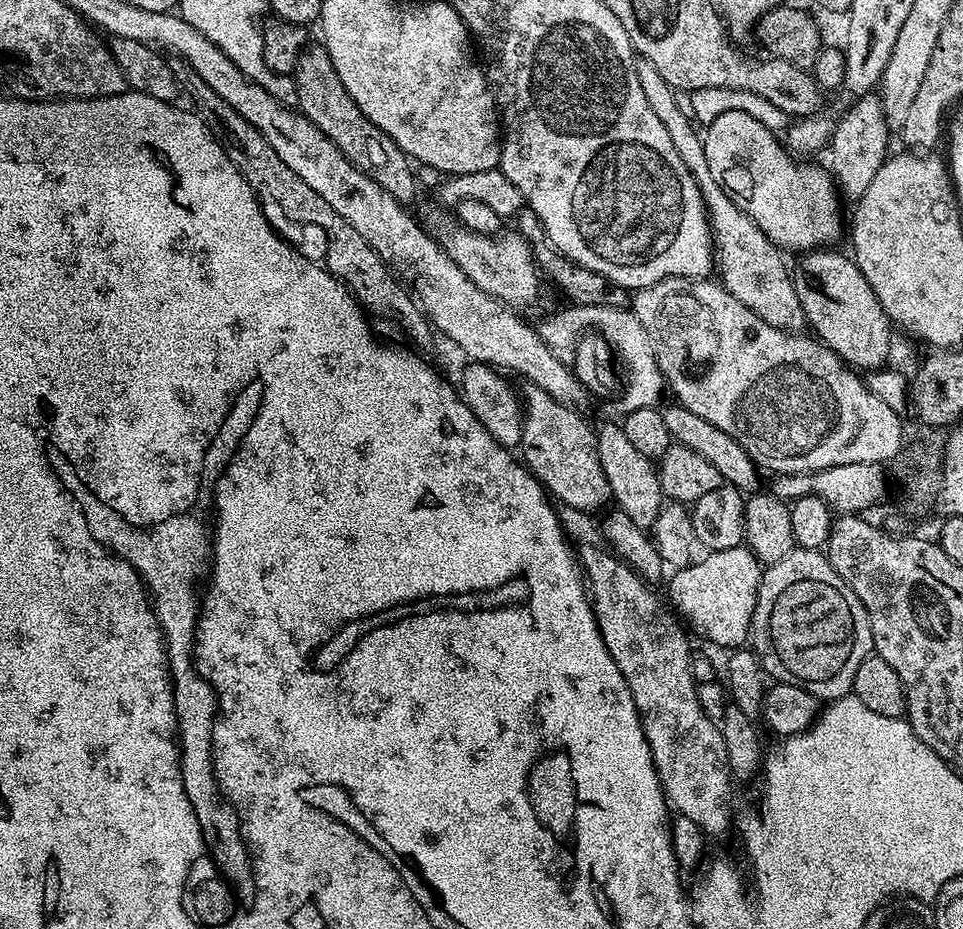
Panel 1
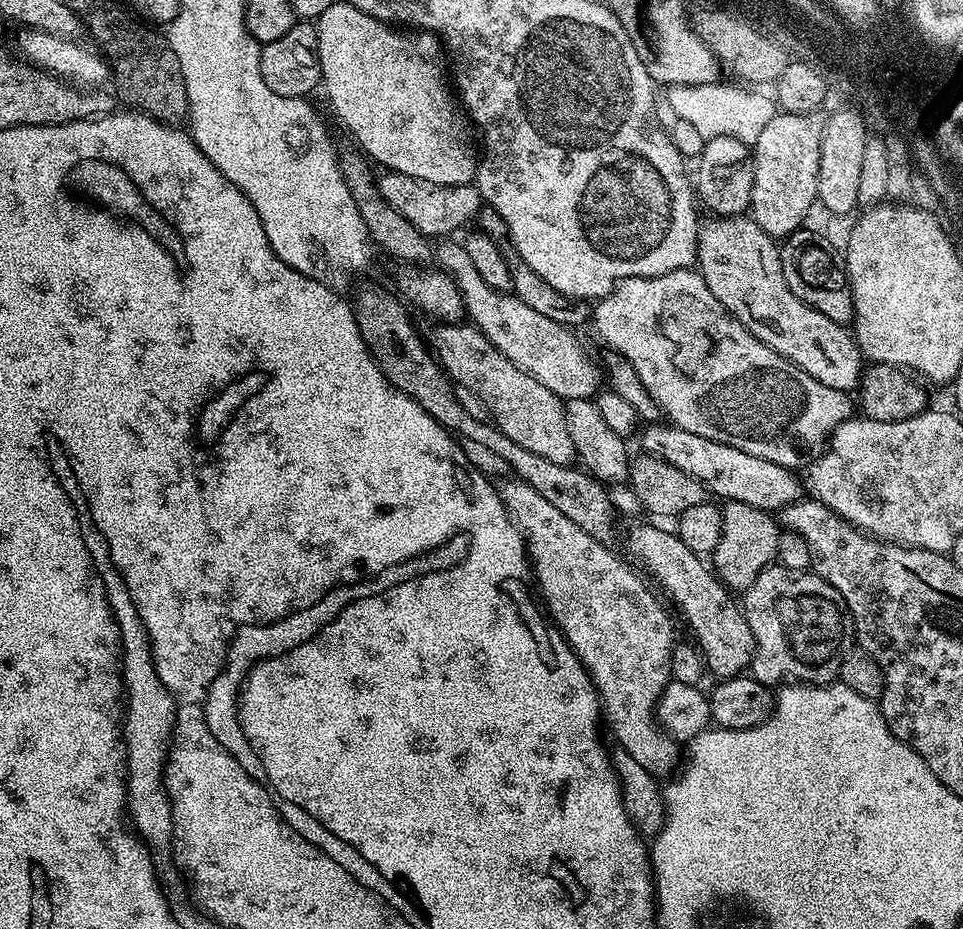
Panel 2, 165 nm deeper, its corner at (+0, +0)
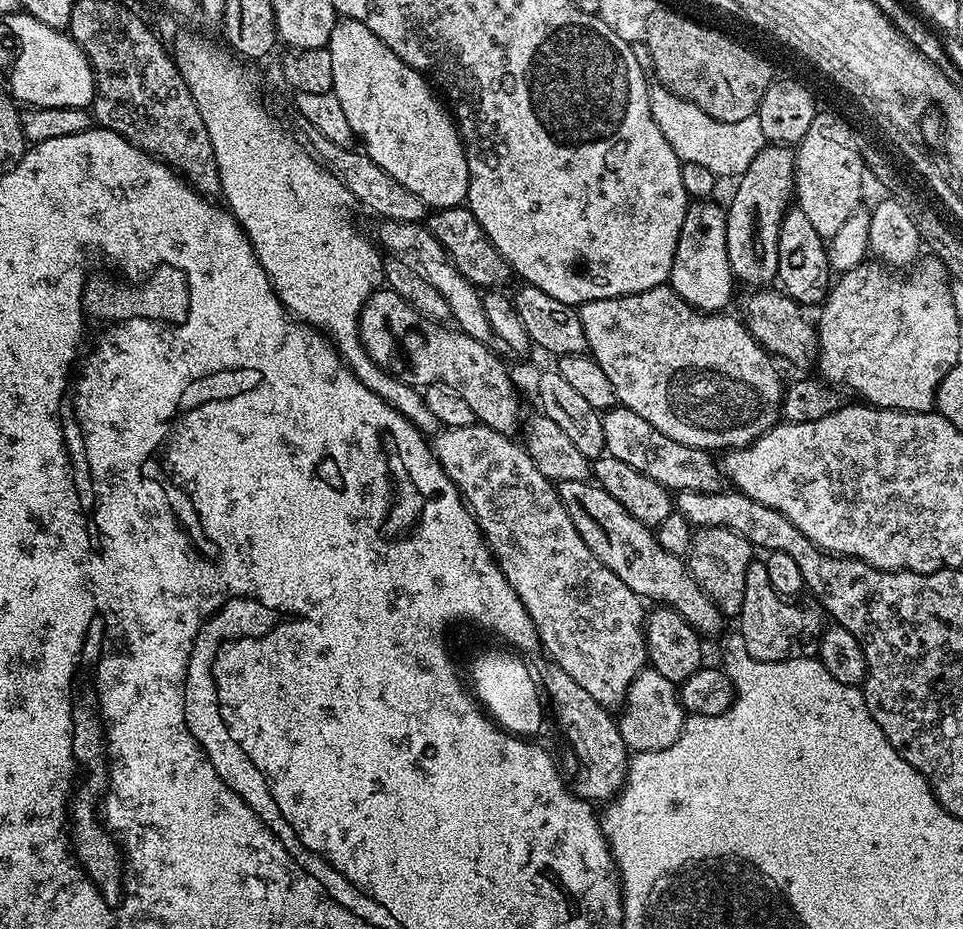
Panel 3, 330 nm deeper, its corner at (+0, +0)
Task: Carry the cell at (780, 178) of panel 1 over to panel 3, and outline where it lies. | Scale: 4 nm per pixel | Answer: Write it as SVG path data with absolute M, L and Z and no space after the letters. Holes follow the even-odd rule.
M696 202L691 205L682 222L678 238L678 250L674 254L674 266L670 286L697 312L720 314L732 300L734 277L726 250L727 211L712 202Z

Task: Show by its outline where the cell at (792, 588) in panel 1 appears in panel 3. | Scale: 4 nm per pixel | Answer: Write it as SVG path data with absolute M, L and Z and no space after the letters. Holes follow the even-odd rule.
M756 558L753 559L752 564L746 570L746 594L742 594L742 610L738 617L738 623L740 623L740 628L738 628L738 635L744 639L744 645L746 650L754 657L755 660L788 660L791 656L810 656L815 657L820 651L820 635L824 633L826 627L826 616L823 611L815 603L809 602L808 605L796 604L800 602L793 602L791 599L782 597L777 594L774 590L774 586L770 586L770 577L766 574L766 566L764 565L763 559Z

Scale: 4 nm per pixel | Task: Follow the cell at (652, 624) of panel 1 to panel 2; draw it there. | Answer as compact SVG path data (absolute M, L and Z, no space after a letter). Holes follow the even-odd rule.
M508 478L503 483L504 488L502 484L499 489L500 497L504 499L504 507L508 509L513 524L524 537L543 607L552 623L568 639L568 645L584 663L585 670L591 676L592 685L600 695L607 727L609 724L616 735L615 743L624 748L626 754L634 758L634 762L646 766L646 770L653 776L664 778L675 773L681 763L681 745L661 728L660 721L656 719L656 704L660 700L662 690L666 690L669 680L672 679L670 658L674 647L672 620L668 617L667 610L656 601L657 593L652 593L640 581L641 573L636 573L631 568L631 563L623 564L611 552L613 549L609 545L600 544L594 538L590 538L590 534L586 534L582 526L576 526L574 522L570 522L570 518L566 518L566 514L550 506L550 502L546 502L546 498L538 494L538 490L534 490L519 478Z

